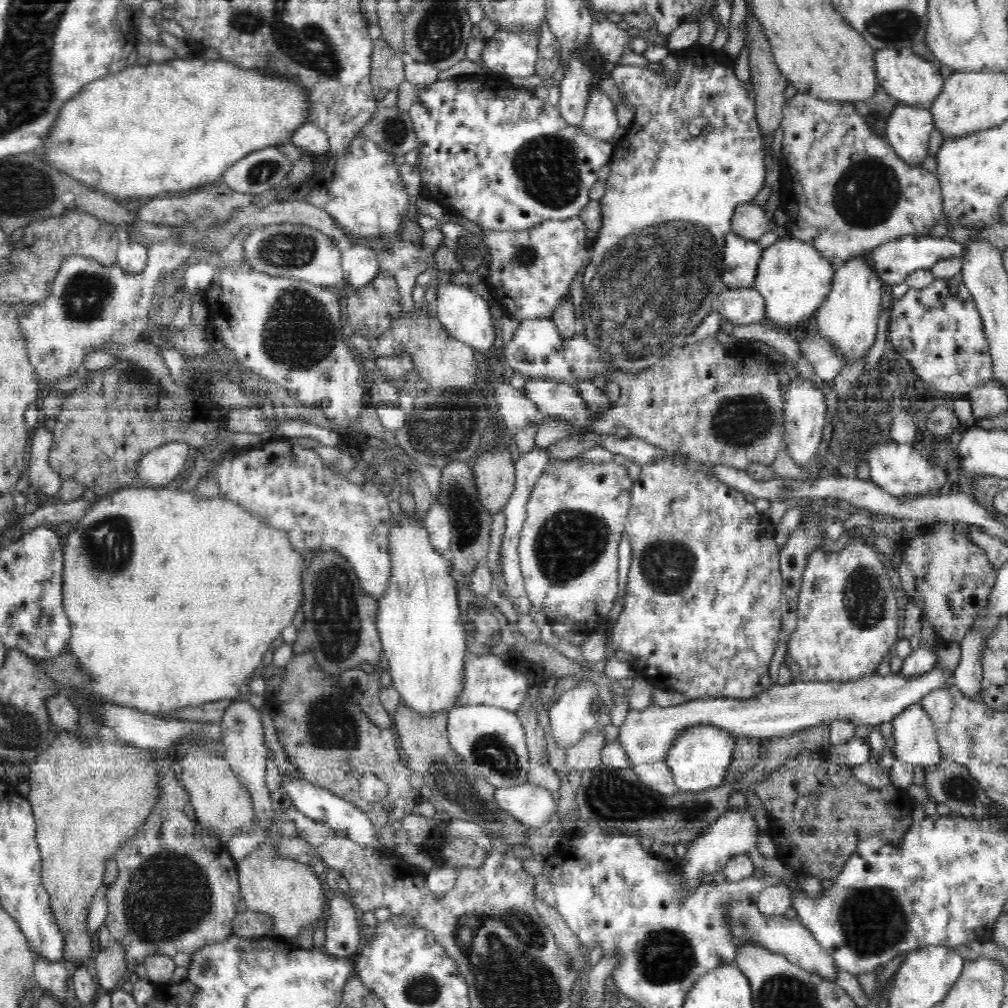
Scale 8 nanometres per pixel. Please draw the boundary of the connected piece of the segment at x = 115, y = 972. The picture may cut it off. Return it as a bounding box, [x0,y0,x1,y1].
[95,940,130,992]

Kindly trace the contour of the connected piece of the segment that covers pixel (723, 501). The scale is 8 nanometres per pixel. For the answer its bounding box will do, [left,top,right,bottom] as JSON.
[611,454,783,700]

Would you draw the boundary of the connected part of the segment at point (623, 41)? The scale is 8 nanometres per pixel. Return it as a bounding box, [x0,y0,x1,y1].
[590,16,634,64]

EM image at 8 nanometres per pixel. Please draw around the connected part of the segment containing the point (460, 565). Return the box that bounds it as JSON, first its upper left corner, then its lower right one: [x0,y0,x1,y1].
[439,461,492,576]

